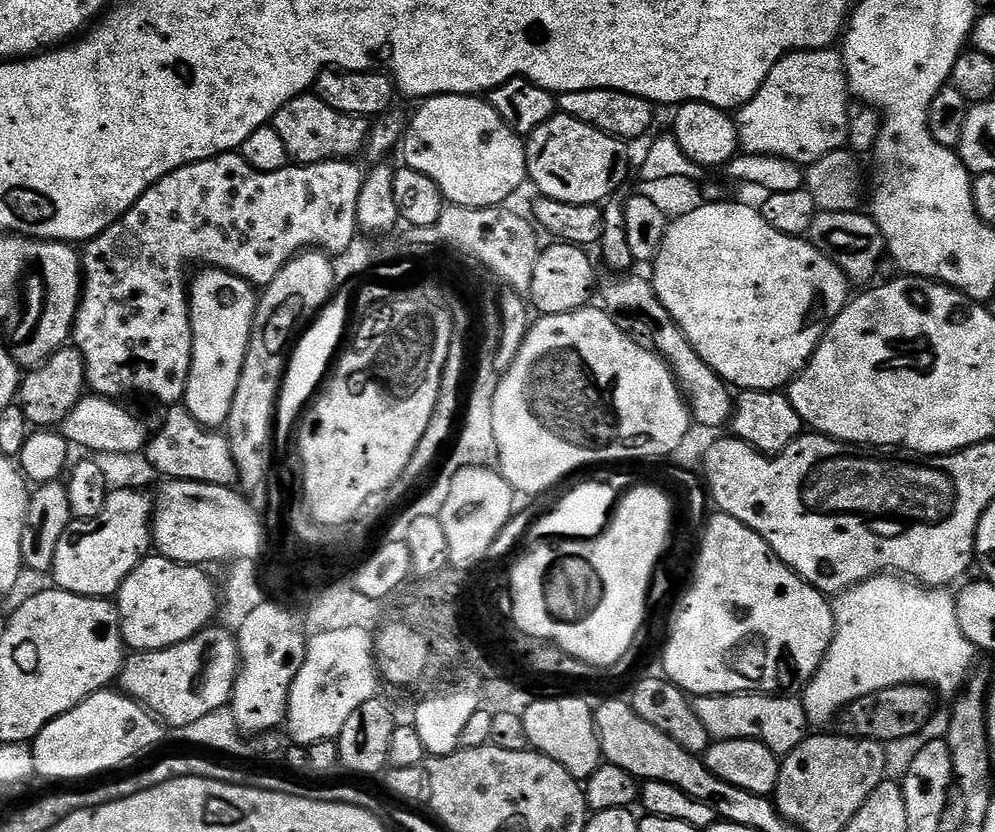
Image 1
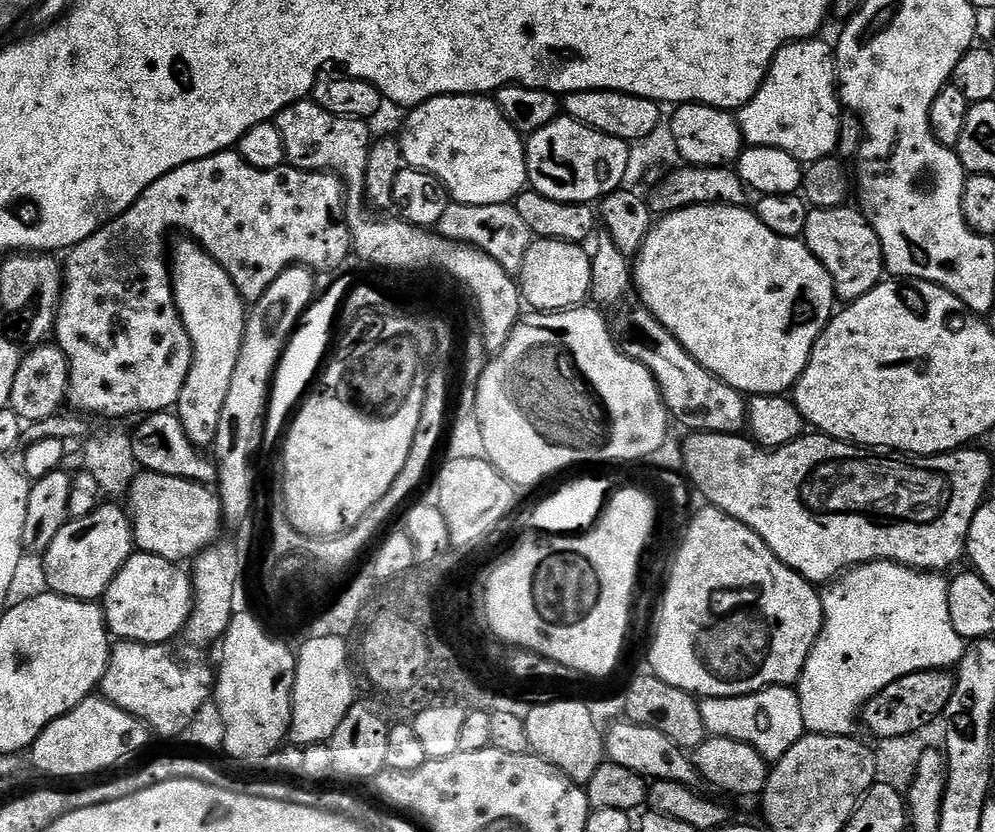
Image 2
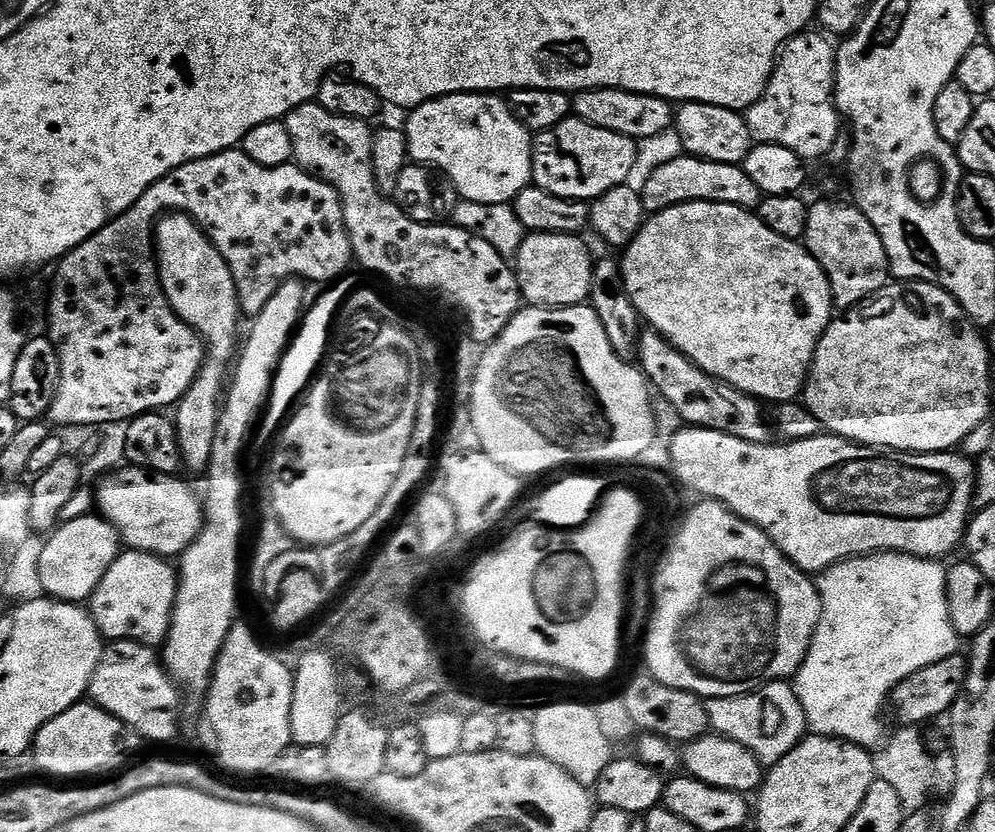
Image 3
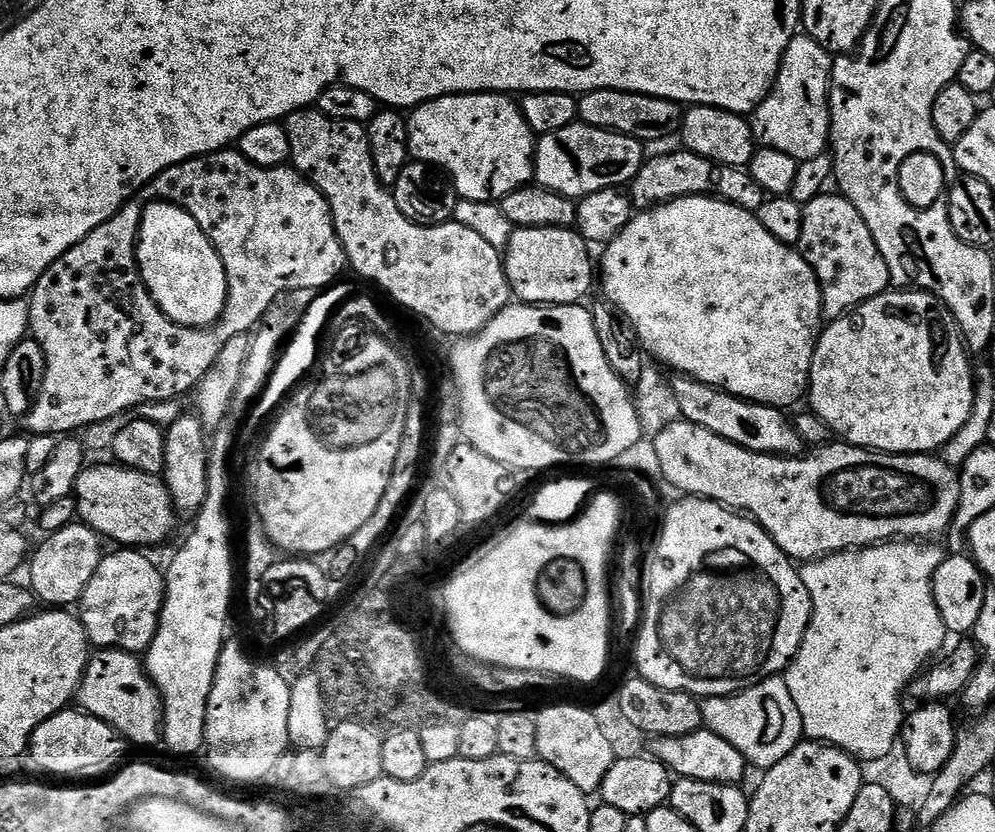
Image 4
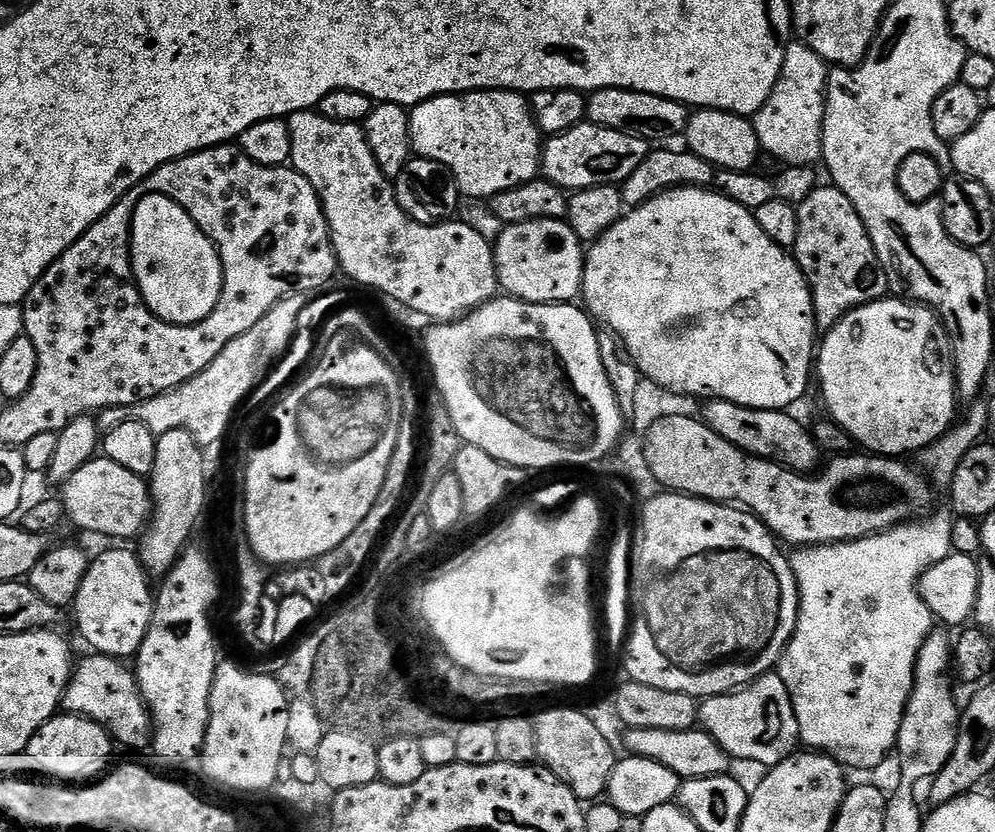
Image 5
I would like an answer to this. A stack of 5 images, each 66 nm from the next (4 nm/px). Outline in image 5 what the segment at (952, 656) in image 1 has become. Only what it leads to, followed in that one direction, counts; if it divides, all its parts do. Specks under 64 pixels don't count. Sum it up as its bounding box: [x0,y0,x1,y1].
[778,510,954,766]

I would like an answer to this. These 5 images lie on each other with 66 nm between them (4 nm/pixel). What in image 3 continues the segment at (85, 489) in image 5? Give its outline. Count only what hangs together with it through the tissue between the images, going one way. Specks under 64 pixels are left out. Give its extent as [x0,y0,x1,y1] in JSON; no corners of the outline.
[94,466,204,558]

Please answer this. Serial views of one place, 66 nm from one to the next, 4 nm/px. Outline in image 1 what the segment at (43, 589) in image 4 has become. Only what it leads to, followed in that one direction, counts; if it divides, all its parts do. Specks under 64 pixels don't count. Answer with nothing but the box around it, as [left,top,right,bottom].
[51,486,154,597]

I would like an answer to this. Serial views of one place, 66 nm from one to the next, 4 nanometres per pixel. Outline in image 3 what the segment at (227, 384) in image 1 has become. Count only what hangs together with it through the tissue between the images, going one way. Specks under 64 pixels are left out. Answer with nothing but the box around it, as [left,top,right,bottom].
[154,214,242,473]

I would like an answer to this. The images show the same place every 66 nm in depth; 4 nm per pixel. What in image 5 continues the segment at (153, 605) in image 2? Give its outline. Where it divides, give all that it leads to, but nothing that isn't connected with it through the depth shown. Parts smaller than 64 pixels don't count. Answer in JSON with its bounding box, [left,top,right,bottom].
[74,547,154,662]

